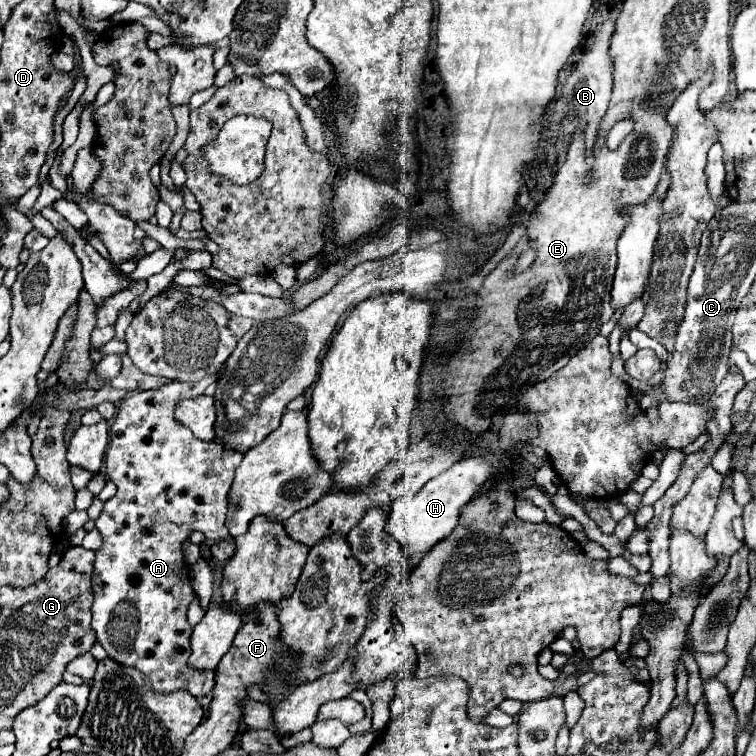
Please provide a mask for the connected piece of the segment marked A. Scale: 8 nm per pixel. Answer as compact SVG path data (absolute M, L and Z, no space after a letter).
M207 375L205 379L197 381L197 383L179 383L175 381L175 385L163 385L159 389L149 389L149 391L135 391L129 393L127 399L119 401L119 413L117 417L111 421L109 425L109 445L107 445L107 455L105 455L105 475L117 485L117 493L103 503L103 511L99 515L99 519L95 521L95 529L101 533L103 537L103 545L99 547L99 551L95 551L95 565L93 565L93 577L91 577L91 585L93 585L93 631L97 637L97 643L103 645L103 649L107 651L109 659L115 659L115 663L123 663L125 667L135 667L139 671L143 671L143 675L147 675L147 679L151 681L151 691L159 691L159 693L171 693L171 691L179 691L179 689L187 689L193 697L203 697L205 693L209 693L215 685L215 673L213 671L195 671L187 665L187 657L191 655L191 645L189 645L189 637L191 637L191 625L187 623L187 609L193 601L193 589L191 589L189 568L186 567L181 545L187 541L187 537L193 531L201 531L203 535L209 537L209 541L219 541L219 539L227 539L227 527L225 527L225 515L227 515L227 491L231 487L233 481L233 473L235 467L241 463L243 453L237 451L227 451L227 447L223 447L223 443L219 441L201 441L193 435L191 429L187 429L185 425L181 425L175 419L175 407L179 403L179 399L195 399L199 395L205 393L205 389L215 383L217 377L215 375Z

